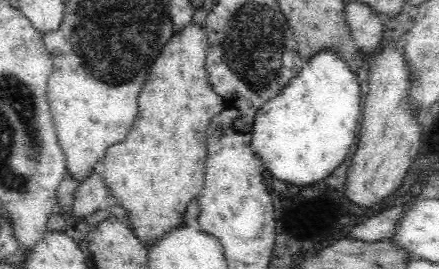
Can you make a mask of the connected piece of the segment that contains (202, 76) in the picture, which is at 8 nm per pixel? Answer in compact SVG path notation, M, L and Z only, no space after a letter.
M192 22L175 31L149 67L148 78L138 96L140 111L128 135L120 143L112 143L101 160L100 170L105 184L119 201L119 205L128 211L129 223L136 231L136 236L147 245L152 243L152 239L156 239L156 235L164 235L168 227L183 223L182 215L186 212L186 205L200 193L204 185L204 129L208 129L210 119L228 108L227 101L212 88L210 75L205 67L207 49L207 31L202 25Z

